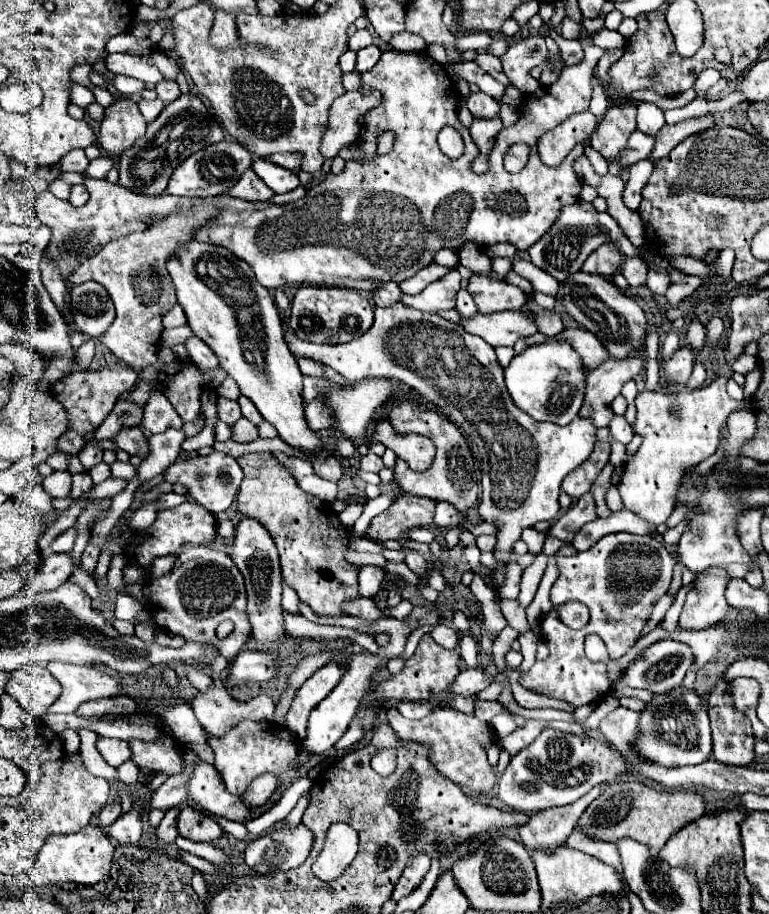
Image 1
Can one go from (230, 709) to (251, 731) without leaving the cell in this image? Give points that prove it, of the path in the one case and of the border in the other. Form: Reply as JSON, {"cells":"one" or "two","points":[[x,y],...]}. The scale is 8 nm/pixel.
{"cells":"two","points":[[208,734],[223,736],[230,728],[233,728],[242,720],[273,721]]}

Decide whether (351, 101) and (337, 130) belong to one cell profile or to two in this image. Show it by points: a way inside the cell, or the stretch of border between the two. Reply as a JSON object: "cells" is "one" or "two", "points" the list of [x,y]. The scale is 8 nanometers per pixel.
{"cells":"one","points":[[345,117]]}

